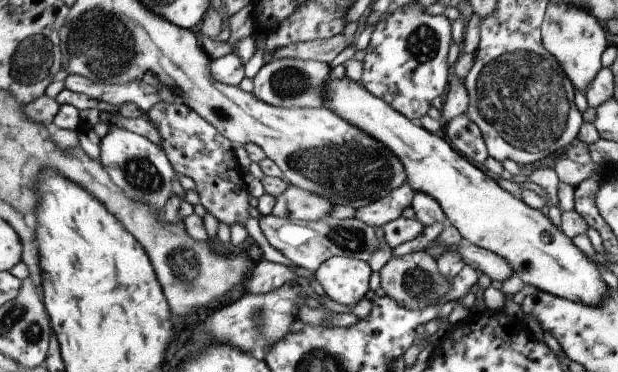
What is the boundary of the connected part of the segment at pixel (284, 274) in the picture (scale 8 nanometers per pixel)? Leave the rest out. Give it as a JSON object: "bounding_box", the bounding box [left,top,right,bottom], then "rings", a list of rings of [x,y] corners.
{"bounding_box":[245,260,297,294],"rings":[[[263,260],[258,265],[254,265],[251,274],[248,274],[249,285],[245,293],[263,294],[271,292],[283,284],[297,278],[295,269],[292,266],[273,263],[273,261]]]}

